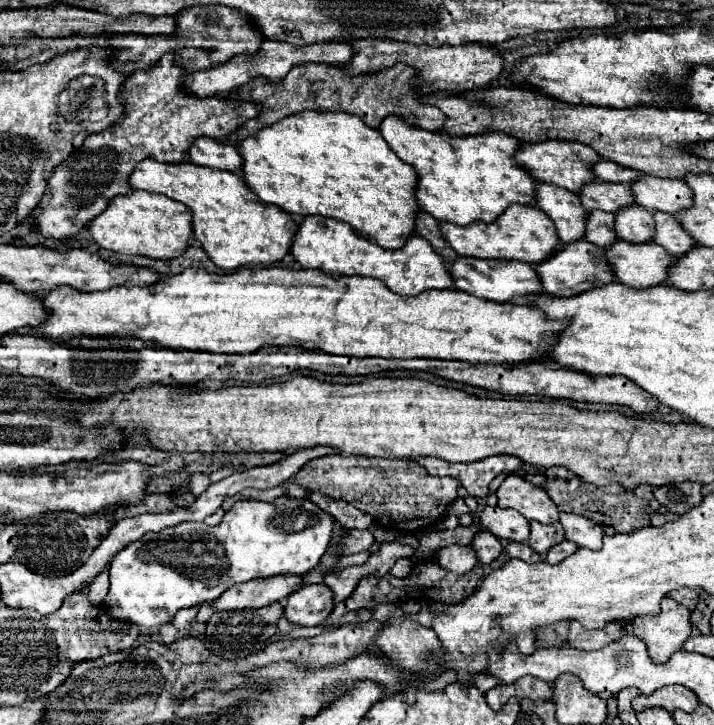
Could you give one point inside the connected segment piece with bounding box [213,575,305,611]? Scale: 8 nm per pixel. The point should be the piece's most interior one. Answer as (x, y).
(254, 594)

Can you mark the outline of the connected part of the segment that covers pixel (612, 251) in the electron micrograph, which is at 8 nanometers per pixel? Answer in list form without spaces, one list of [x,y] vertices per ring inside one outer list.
[[[617,241],[607,249],[607,259],[615,269],[617,281],[635,289],[649,289],[657,285],[669,285],[669,269],[673,267],[673,255],[665,253],[661,245],[633,245]]]

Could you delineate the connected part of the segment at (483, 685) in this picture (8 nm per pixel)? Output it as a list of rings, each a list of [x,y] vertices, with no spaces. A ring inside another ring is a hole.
[[[481,674],[475,676],[475,685],[477,685],[477,688],[480,690],[481,693],[485,694],[490,689],[496,687],[497,685],[500,685],[501,682],[494,678],[491,675]]]

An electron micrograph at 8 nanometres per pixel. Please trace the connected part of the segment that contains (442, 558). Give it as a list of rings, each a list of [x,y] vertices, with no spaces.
[[[449,545],[439,549],[437,553],[437,561],[443,569],[453,571],[457,575],[463,575],[467,571],[471,571],[477,565],[477,553],[471,545],[463,547],[463,545]]]

